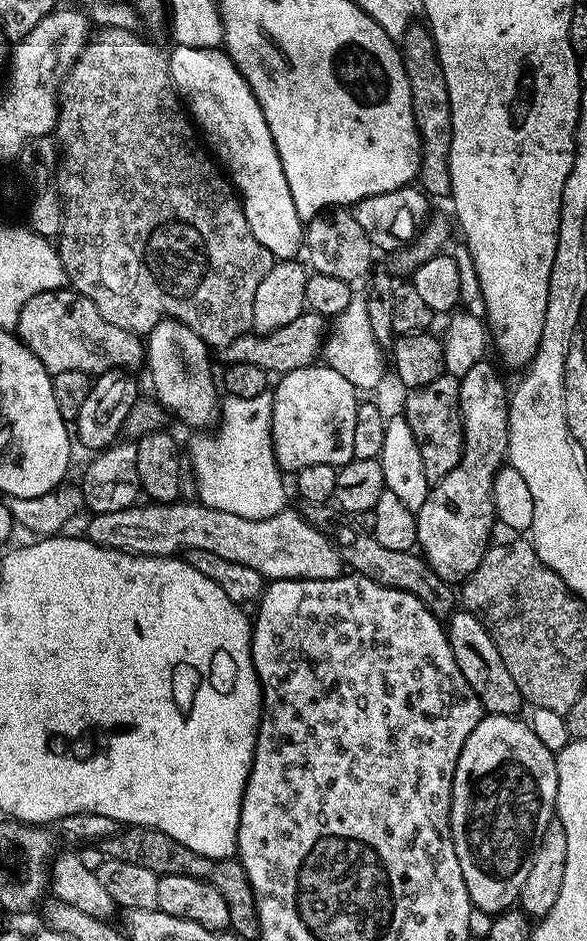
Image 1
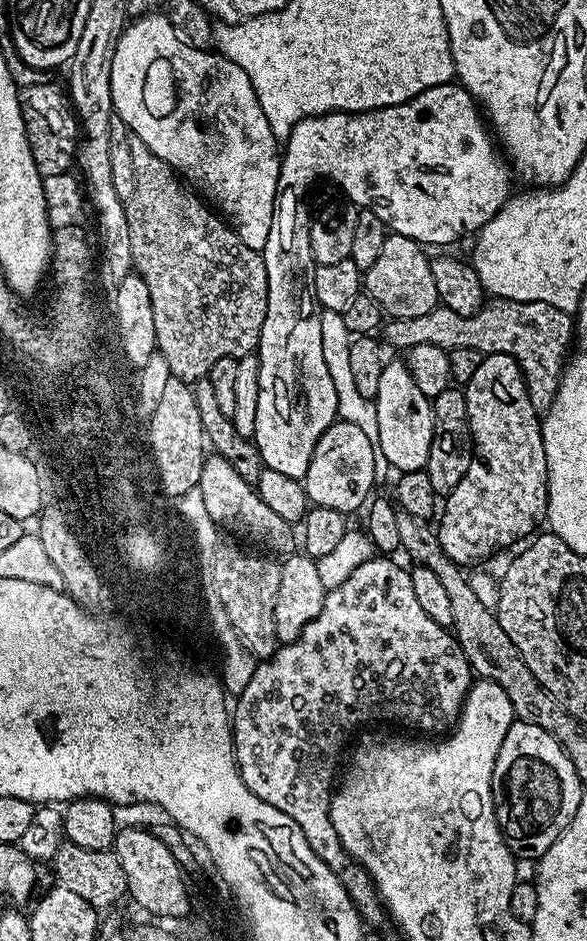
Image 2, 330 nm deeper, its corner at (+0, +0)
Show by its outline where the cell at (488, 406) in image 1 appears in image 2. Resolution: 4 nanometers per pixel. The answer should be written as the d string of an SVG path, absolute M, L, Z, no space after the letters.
M487 353L474 378L463 385L462 391L472 431L473 457L470 470L466 470L466 478L462 478L462 482L458 482L443 501L436 536L442 542L442 550L446 550L455 564L476 566L500 549L511 549L516 539L536 532L539 524L545 523L548 514L548 467L540 433L541 417L530 402L522 370L510 354Z

